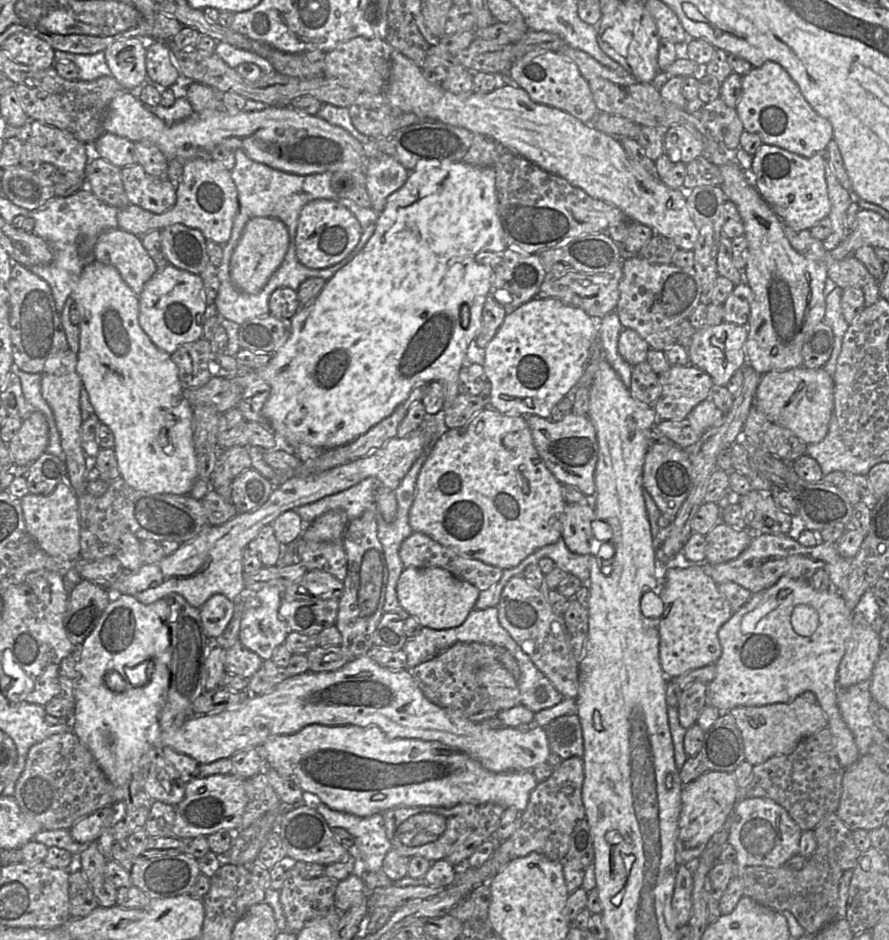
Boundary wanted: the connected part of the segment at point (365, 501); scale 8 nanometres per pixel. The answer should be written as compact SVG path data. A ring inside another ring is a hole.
M367 477L344 491L328 495L294 510L300 515L305 525L334 509L344 510L350 522L376 504L376 491L379 486L381 485L375 477Z

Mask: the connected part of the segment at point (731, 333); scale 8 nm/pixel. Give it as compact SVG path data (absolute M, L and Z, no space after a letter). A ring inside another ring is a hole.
M724 321L715 326L703 326L697 329L687 349L690 364L707 372L714 384L726 386L735 371L746 365L747 335L747 326Z

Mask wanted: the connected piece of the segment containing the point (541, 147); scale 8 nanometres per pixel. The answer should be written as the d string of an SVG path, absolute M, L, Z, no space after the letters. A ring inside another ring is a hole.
M393 50L391 73L384 95L394 108L399 108L405 113L414 113L421 121L438 121L490 137L543 170L558 175L571 185L581 188L591 197L616 206L629 221L650 227L654 234L663 235L673 240L679 249L694 250L698 239L698 230L690 216L687 199L680 188L668 187L659 177L652 176L641 165L633 162L618 137L601 132L591 124L585 124L563 110L532 101L528 93L521 87L499 85L489 93L472 91L454 94L445 90L441 84L427 81L420 67L399 51Z

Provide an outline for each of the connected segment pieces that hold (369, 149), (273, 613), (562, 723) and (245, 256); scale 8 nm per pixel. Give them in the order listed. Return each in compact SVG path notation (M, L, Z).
M373 140L364 149L369 157L365 165L366 188L371 208L380 213L387 197L404 185L410 171L392 156L381 153Z
M266 584L255 596L260 600L260 605L244 611L239 640L263 660L270 660L275 649L284 645L291 632L288 624L278 613L283 600L283 586Z
M577 714L560 716L544 727L552 753L563 760L578 756L583 758L582 727Z
M269 217L250 219L230 259L229 273L232 284L248 294L259 293L283 262L289 241L287 227L279 219Z

